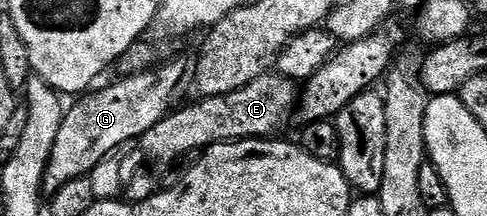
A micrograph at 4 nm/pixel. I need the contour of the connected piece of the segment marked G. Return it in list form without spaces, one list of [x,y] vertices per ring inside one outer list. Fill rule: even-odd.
[[[183,61],[161,65],[144,69],[142,73],[120,76],[120,81],[80,96],[76,100],[79,102],[64,112],[61,131],[57,131],[57,143],[53,143],[53,155],[49,157],[49,167],[45,169],[44,194],[53,195],[65,187],[65,183],[87,177],[93,167],[112,153],[122,150],[122,145],[130,141],[138,142],[161,118],[172,112],[176,104],[175,92],[182,87],[186,77],[188,80],[189,65]]]

